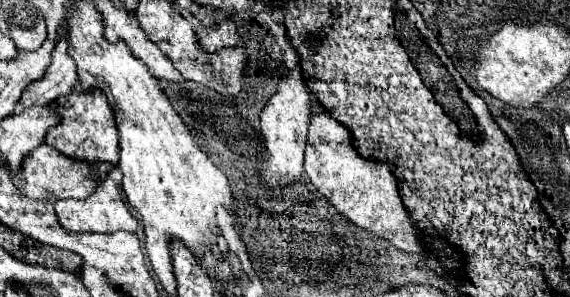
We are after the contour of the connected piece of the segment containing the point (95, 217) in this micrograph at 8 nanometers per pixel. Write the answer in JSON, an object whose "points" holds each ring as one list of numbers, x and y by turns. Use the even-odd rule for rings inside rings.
{"points":[[105,178,97,186,97,190,85,200,59,200,59,202,55,202,55,216,57,216,59,224,69,234,83,234,83,232,111,234,111,232,117,232,117,230,127,230,127,232,137,230,137,220,131,216,127,204,121,198,119,184,113,178]]}

